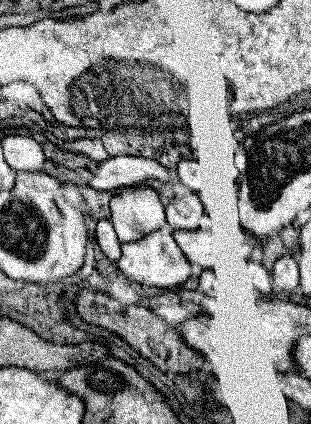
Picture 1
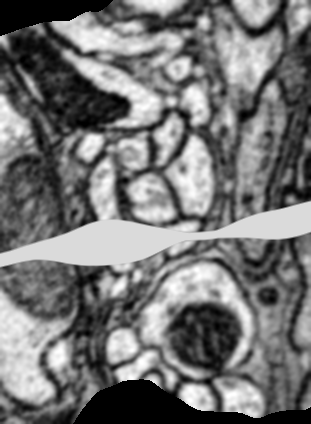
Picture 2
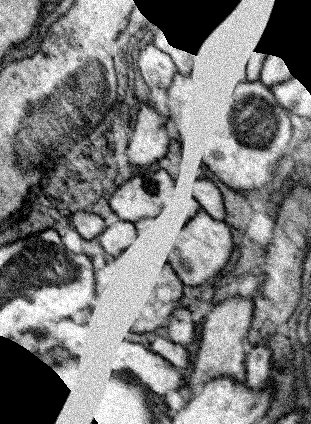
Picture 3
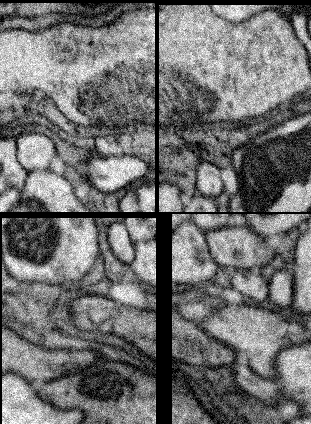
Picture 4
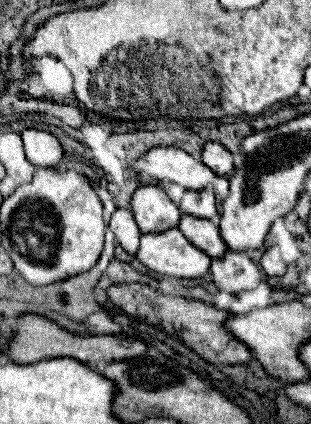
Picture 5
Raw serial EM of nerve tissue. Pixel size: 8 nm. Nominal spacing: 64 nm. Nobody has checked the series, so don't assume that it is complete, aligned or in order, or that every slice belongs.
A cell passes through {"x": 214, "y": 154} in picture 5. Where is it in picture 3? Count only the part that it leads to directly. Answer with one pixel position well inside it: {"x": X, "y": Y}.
{"x": 89, "y": 227}

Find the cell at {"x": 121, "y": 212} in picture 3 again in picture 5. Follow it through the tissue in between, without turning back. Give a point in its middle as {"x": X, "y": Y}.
{"x": 155, "y": 212}

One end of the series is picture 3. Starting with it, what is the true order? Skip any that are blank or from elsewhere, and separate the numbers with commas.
3, 4, 1, 2, 5

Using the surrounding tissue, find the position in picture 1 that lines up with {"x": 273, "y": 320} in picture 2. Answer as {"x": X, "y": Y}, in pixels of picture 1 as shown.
{"x": 37, "y": 302}

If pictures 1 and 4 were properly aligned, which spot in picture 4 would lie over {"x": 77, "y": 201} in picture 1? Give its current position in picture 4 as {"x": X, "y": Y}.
{"x": 89, "y": 199}

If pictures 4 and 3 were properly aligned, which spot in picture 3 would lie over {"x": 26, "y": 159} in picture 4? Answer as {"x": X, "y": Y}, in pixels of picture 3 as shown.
{"x": 164, "y": 65}

